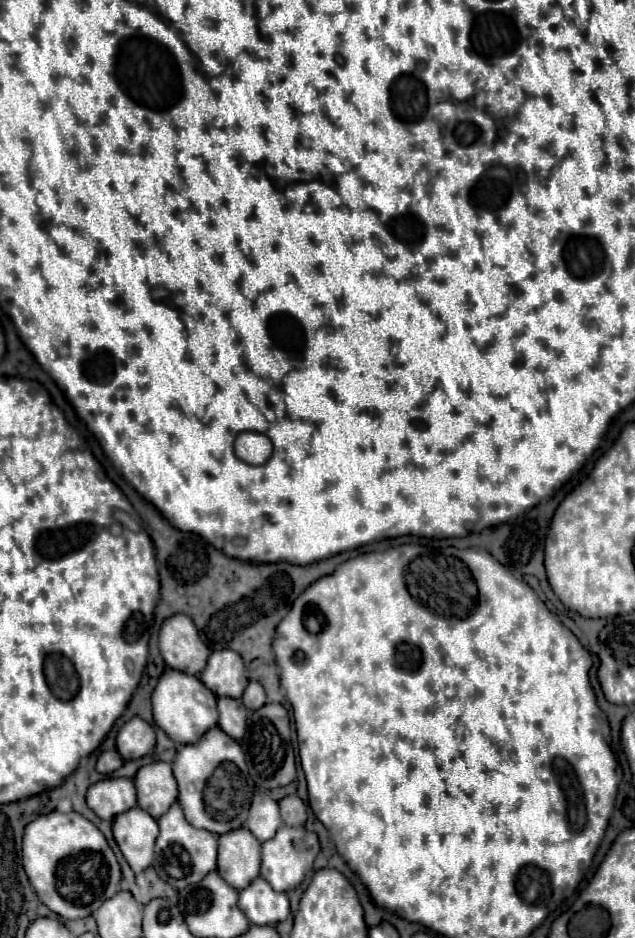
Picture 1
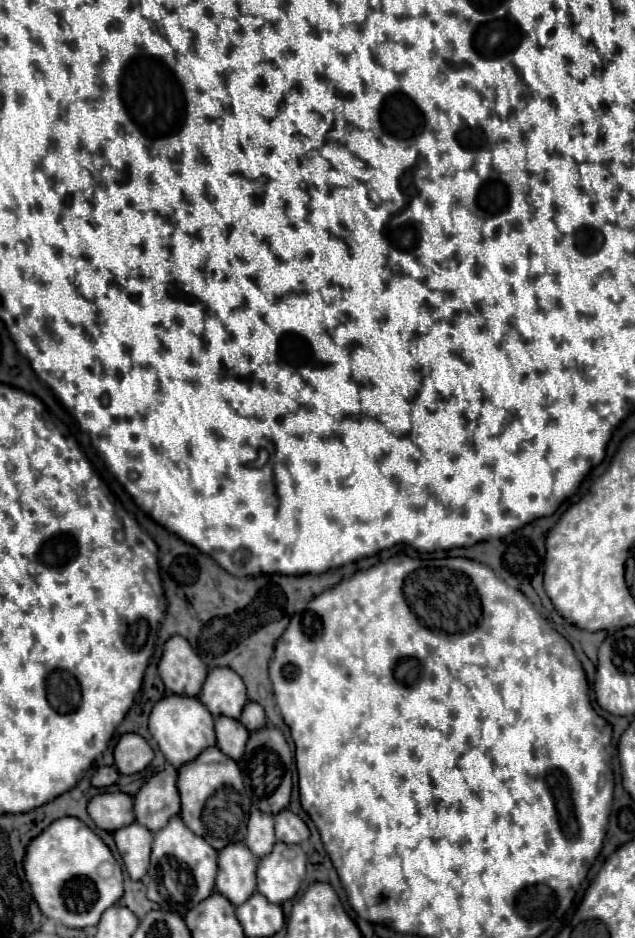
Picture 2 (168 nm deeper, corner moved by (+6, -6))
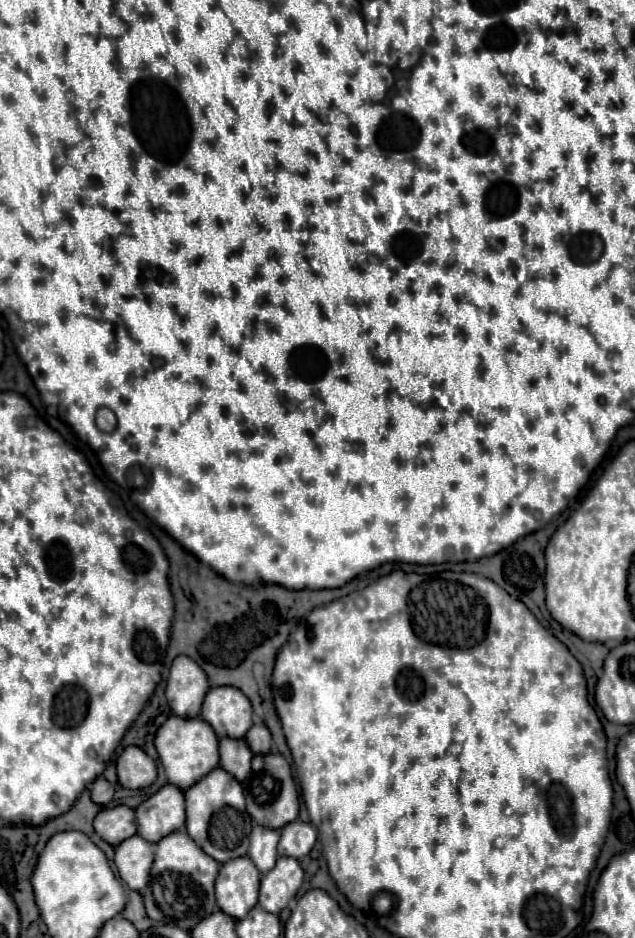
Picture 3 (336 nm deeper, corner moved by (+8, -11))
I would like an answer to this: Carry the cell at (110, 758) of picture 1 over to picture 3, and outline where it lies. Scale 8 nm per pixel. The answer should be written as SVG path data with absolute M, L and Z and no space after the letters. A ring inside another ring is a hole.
M99 776L97 780L93 780L91 784L91 800L95 804L107 804L113 800L113 792L115 792L115 784L111 784L109 780L105 780L103 776Z

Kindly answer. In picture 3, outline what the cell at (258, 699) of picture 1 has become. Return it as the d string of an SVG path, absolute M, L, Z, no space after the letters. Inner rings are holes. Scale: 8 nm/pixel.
M253 724L245 734L245 742L255 754L267 754L271 750L271 732L265 724Z

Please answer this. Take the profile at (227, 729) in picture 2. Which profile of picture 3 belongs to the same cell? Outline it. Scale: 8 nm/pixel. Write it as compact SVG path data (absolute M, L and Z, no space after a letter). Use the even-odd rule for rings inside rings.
M221 738L219 740L219 766L225 768L231 776L235 776L239 782L245 780L251 768L251 758L253 752L249 752L249 746L245 740L237 738Z

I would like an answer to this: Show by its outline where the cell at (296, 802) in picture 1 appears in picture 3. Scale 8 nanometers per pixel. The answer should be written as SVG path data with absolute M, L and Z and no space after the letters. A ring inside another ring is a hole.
M295 820L293 824L287 824L281 828L281 840L279 840L279 856L291 856L291 858L301 858L309 854L317 840L317 830L311 824Z

